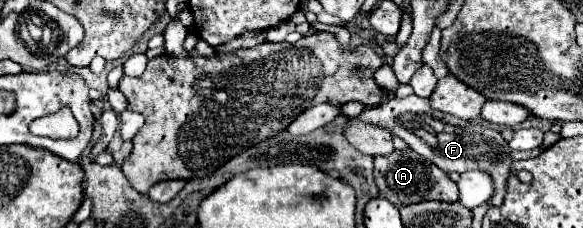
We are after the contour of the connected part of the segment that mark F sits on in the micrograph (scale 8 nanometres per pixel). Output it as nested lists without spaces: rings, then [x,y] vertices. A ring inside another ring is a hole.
[[[410,95],[404,99],[394,97],[372,109],[366,109],[358,119],[370,121],[370,123],[376,123],[388,129],[392,135],[406,141],[410,149],[414,149],[418,155],[432,161],[436,167],[440,167],[446,173],[452,173],[452,171],[464,173],[470,169],[486,171],[494,181],[494,189],[500,189],[492,193],[488,205],[490,207],[502,205],[504,195],[506,195],[506,181],[510,177],[510,163],[512,163],[510,153],[512,151],[508,143],[502,139],[498,129],[486,127],[480,121],[462,121],[462,119],[456,119],[454,115],[432,111],[432,107],[428,107],[428,99],[416,97],[416,95]]]

